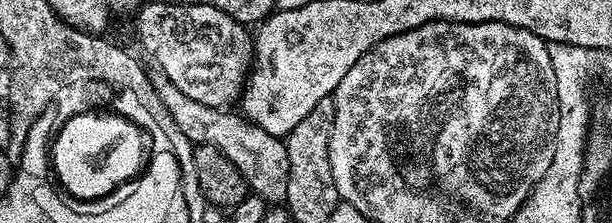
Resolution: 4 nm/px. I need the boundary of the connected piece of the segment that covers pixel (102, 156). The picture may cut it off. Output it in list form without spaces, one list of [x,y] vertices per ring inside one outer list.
[[[86,111],[72,116],[59,131],[52,147],[57,182],[75,200],[115,194],[120,185],[141,174],[145,163],[144,139],[139,127],[124,116],[108,111]]]

